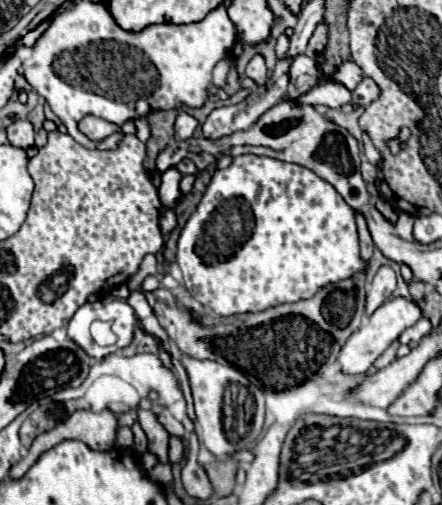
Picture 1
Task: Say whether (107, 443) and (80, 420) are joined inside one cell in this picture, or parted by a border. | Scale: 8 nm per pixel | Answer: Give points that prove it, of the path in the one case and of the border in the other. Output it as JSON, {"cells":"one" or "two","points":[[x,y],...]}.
{"cells":"one","points":[[94,430]]}

